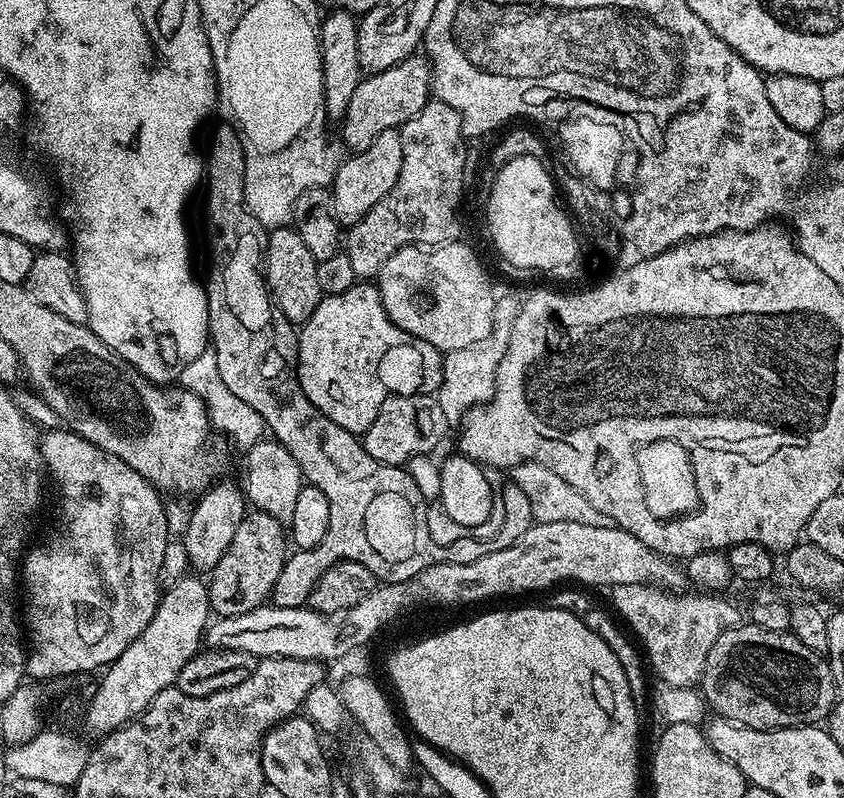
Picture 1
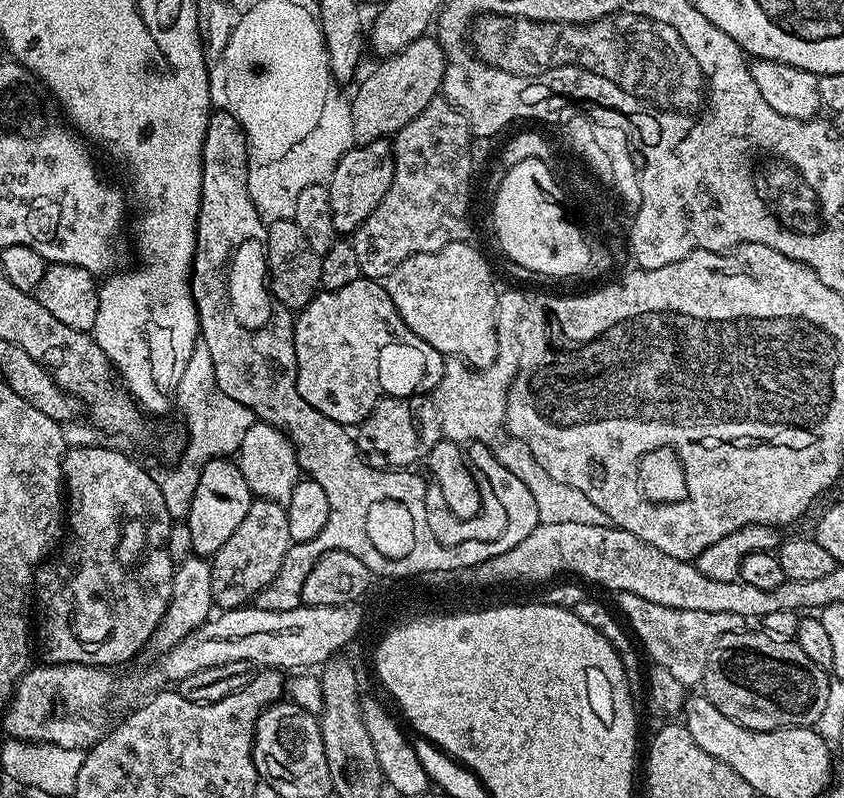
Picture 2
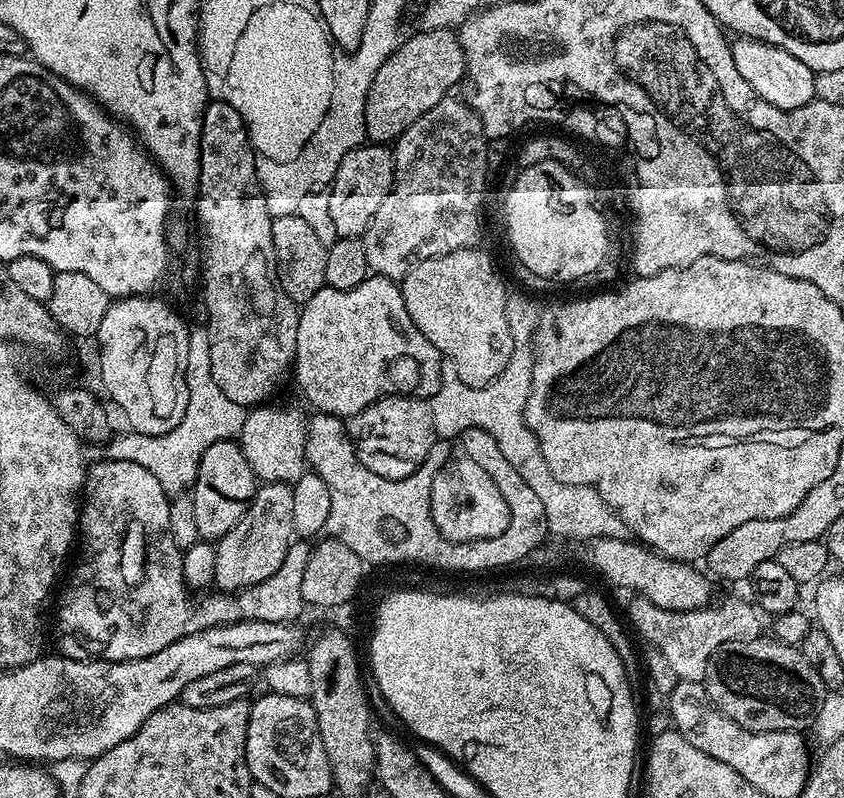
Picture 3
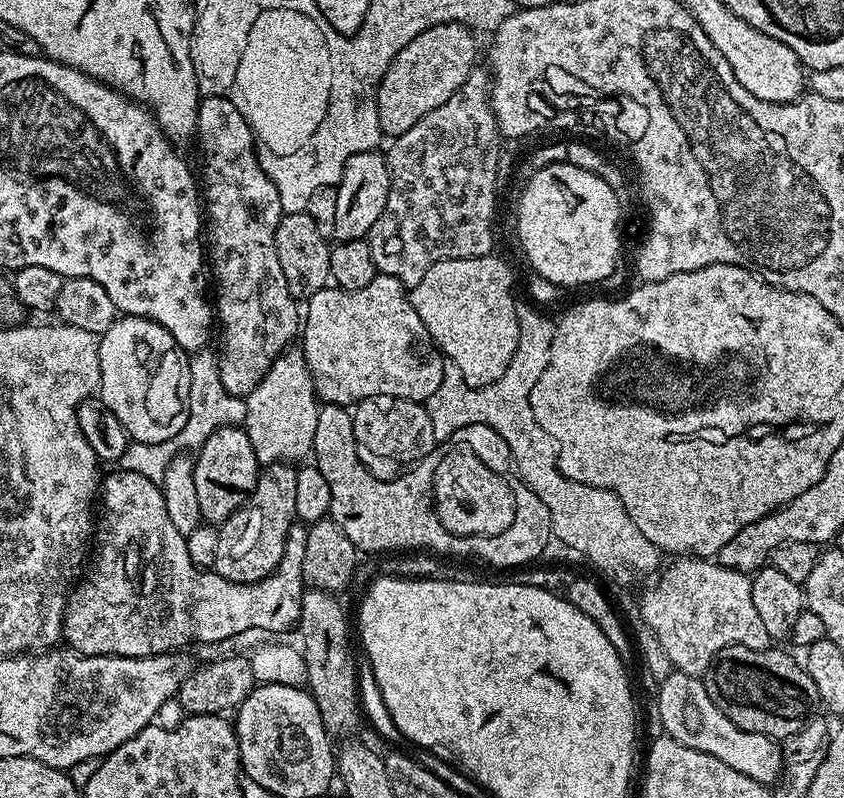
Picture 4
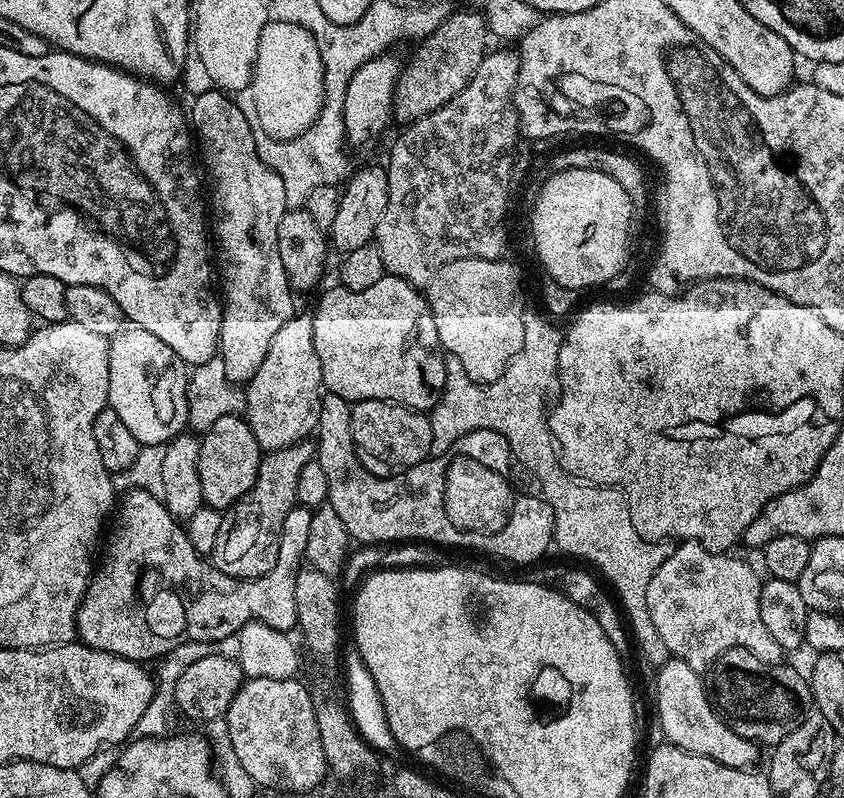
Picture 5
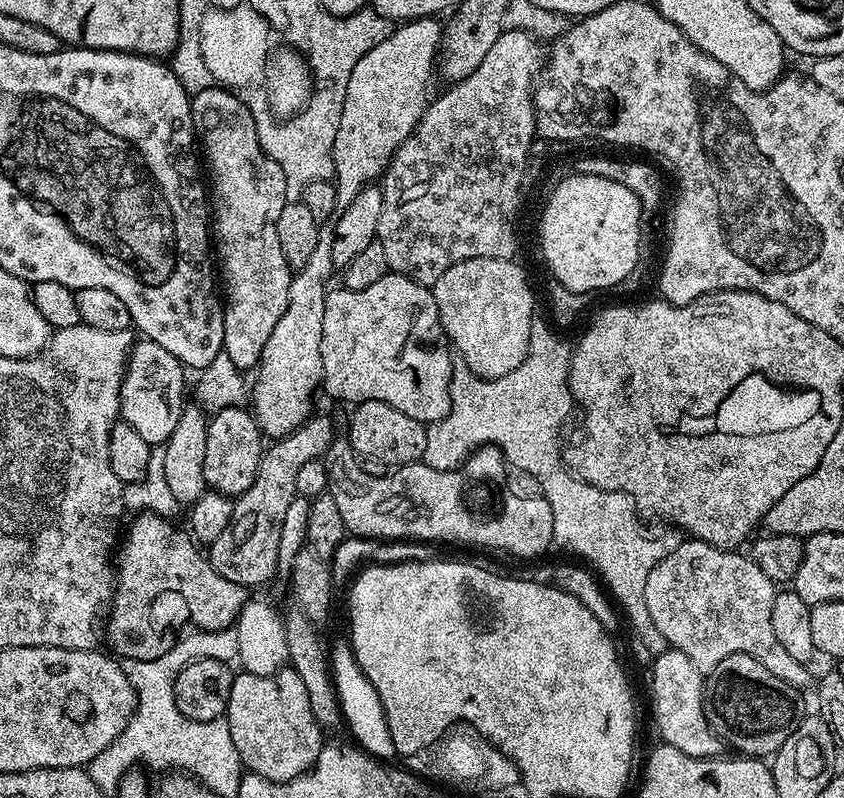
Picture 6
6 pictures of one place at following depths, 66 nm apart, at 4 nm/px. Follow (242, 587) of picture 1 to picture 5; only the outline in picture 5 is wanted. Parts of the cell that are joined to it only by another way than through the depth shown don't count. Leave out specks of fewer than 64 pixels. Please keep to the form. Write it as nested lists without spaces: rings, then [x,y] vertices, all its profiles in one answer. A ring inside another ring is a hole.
[[[308,438],[261,455],[256,484],[225,515],[218,542],[210,557],[222,574],[230,574],[239,580],[253,580],[272,569],[280,549],[282,522],[286,514],[297,507],[298,474],[315,455],[315,443]]]

